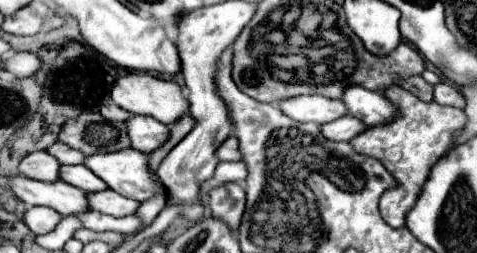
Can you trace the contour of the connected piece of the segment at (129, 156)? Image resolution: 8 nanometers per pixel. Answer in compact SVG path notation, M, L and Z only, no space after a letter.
M127 148L125 152L97 154L85 158L85 166L101 176L109 188L121 196L145 202L157 194L165 194L163 184L153 176L149 158L143 152Z

